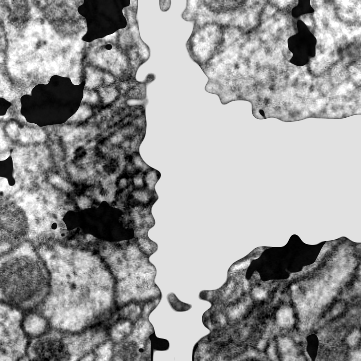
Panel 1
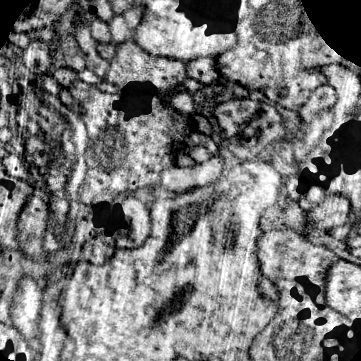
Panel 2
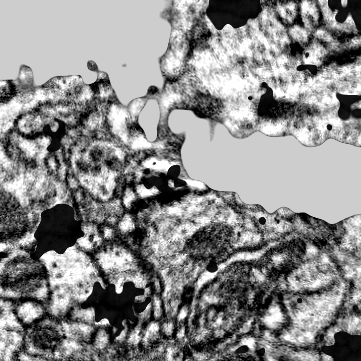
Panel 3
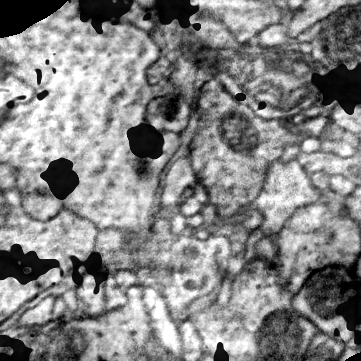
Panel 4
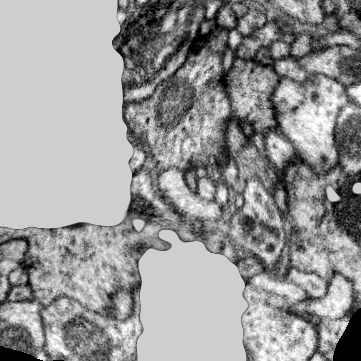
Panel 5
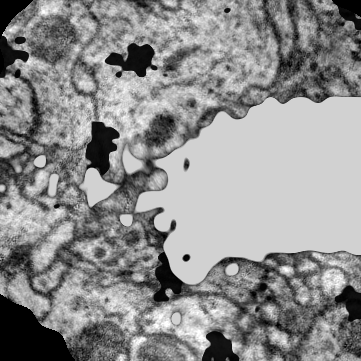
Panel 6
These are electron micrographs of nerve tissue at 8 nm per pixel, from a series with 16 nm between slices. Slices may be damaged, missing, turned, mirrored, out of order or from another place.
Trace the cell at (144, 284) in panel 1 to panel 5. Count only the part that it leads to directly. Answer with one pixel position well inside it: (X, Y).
(249, 81)

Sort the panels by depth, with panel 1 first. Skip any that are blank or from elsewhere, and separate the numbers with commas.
1, 4, 6, 5, 2, 3

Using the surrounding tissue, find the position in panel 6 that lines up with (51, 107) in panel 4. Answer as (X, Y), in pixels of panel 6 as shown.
(174, 30)

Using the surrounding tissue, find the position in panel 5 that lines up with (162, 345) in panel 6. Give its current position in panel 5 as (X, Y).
(344, 138)

